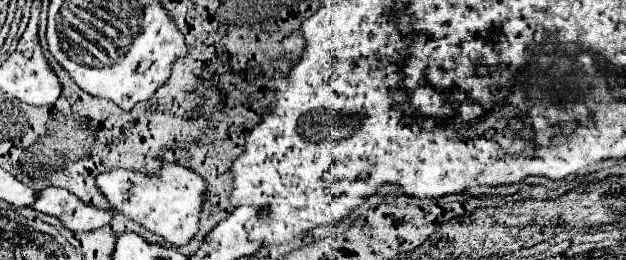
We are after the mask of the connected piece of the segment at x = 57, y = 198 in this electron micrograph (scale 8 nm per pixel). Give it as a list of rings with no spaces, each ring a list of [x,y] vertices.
[[[46,187],[38,191],[38,197],[30,207],[38,213],[58,217],[60,223],[74,233],[96,231],[108,225],[108,221],[112,219],[108,211],[84,205],[78,197],[60,187]]]

